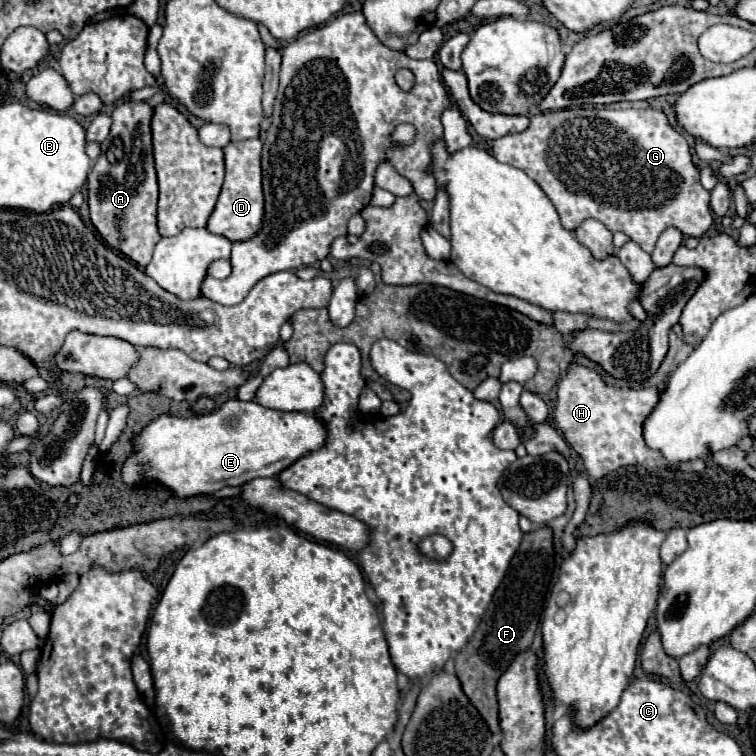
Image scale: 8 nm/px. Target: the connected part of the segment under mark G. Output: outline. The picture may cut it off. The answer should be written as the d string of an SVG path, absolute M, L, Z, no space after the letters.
M646 100L640 101L640 109L638 109L637 102L621 101L613 103L604 109L562 109L562 111L548 111L548 113L540 113L540 115L534 115L530 117L530 127L524 131L524 133L514 133L514 135L506 135L506 137L500 137L492 143L492 151L494 151L494 157L500 161L500 163L508 163L512 167L518 167L522 169L528 177L532 177L540 187L542 191L548 195L548 199L554 203L560 219L562 219L562 225L570 231L574 231L584 219L592 217L592 219L598 219L600 223L604 223L612 233L614 231L622 231L626 233L632 241L636 241L646 253L652 253L654 245L656 245L656 239L658 235L674 225L678 227L684 235L688 237L702 237L710 231L712 227L712 213L710 213L710 193L700 185L700 177L698 177L698 169L694 167L692 163L692 155L690 155L690 147L686 143L686 139L668 123L666 115L662 111L654 111L653 108L648 106Z

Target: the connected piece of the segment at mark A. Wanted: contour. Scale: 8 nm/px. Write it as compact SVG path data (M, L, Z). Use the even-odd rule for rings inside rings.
M146 101L118 105L112 113L110 135L102 141L102 153L88 175L90 223L112 249L132 259L138 267L150 263L152 251L160 241L156 227L158 185L152 159L150 119L152 107L148 107Z

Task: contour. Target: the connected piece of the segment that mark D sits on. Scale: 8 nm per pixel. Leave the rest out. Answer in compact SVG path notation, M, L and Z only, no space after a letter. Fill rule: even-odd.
M248 139L238 143L228 143L224 147L226 159L226 179L222 185L222 193L214 207L214 213L208 219L206 229L226 237L232 243L248 241L260 233L264 223L264 193L262 193L262 167L260 167L262 141Z

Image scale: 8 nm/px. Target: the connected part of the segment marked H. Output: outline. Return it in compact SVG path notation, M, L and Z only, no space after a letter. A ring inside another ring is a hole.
M570 365L570 367L568 367L564 379L562 379L560 385L558 385L558 403L556 403L556 411L554 411L554 421L556 421L558 429L564 433L564 439L568 441L568 445L582 457L584 467L586 467L586 473L588 473L590 477L594 477L594 481L600 481L600 479L604 477L604 473L612 473L612 471L622 469L622 467L626 467L626 465L636 465L636 463L642 463L642 461L646 461L646 459L660 459L660 453L658 453L658 451L652 451L650 447L646 447L646 443L644 443L644 439L642 439L642 423L644 423L644 419L648 417L648 413L654 409L654 405L658 403L662 389L664 389L664 387L660 387L660 389L618 389L618 387L608 387L608 385L604 385L604 381L600 379L600 375L598 375L596 371L590 371L590 369L586 369L586 367L578 367L578 365Z

